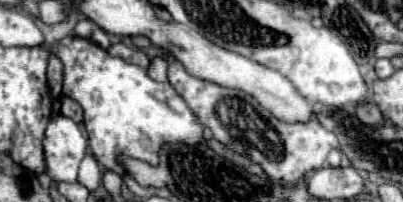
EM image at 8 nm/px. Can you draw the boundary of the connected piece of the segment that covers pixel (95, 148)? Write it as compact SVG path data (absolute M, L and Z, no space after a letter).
M81 36L63 38L57 56L65 66L63 94L81 104L91 152L109 170L123 174L123 166L117 162L119 154L157 164L157 152L163 144L203 142L203 126L171 84L151 80L143 68L111 56Z

